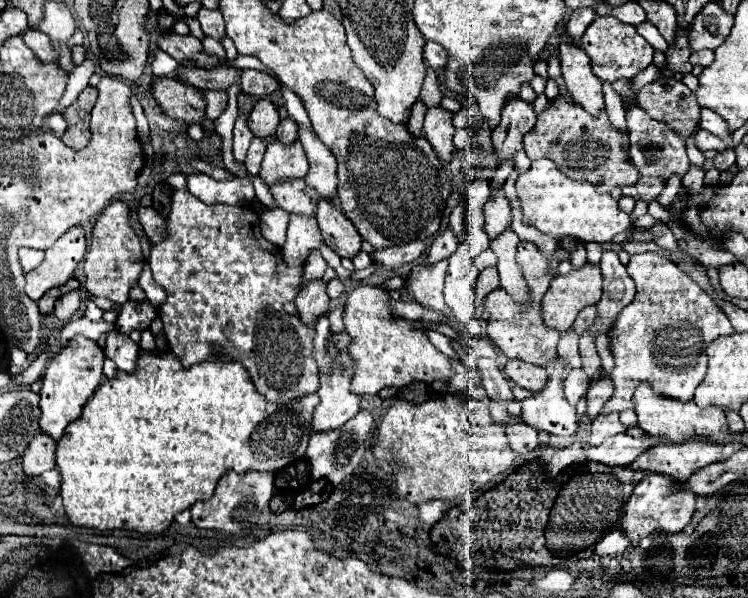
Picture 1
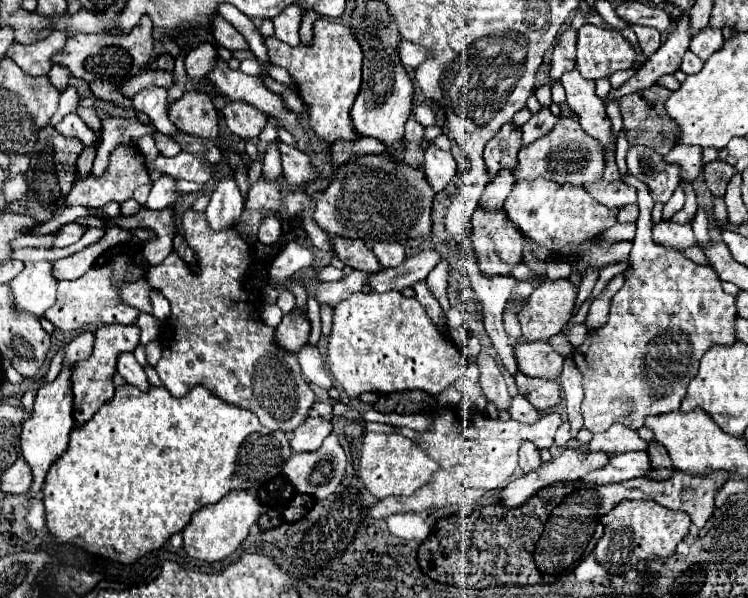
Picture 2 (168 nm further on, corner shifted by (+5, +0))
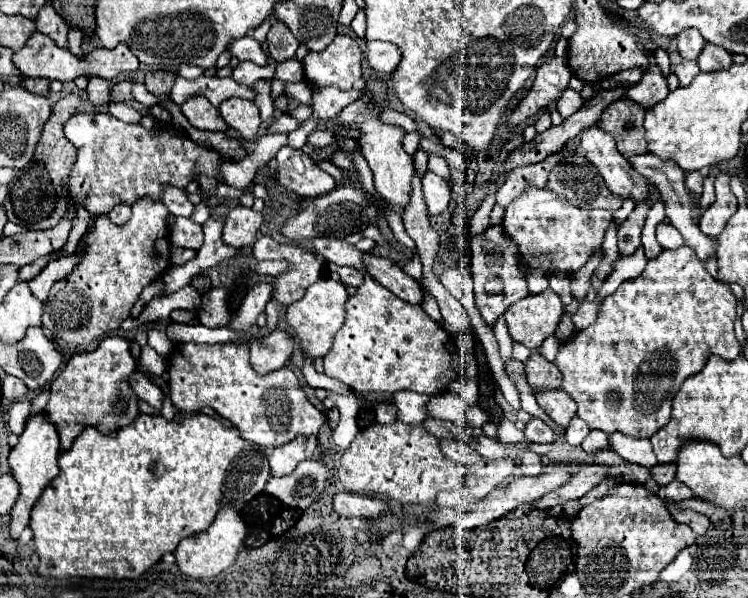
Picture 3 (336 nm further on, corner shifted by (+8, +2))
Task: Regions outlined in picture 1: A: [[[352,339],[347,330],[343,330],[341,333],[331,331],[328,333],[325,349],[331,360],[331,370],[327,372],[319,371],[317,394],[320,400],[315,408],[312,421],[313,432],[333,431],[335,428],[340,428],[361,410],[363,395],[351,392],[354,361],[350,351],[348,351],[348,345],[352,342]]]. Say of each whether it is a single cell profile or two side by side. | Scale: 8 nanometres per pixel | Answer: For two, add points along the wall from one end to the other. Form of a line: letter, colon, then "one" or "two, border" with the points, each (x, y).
A: one

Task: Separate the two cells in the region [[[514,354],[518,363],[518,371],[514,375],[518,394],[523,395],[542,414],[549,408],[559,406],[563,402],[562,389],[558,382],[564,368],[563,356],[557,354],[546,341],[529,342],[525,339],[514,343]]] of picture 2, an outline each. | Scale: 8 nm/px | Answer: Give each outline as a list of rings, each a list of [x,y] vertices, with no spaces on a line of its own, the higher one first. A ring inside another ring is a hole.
[[[523,339],[519,343],[514,343],[514,354],[518,371],[531,378],[558,381],[562,374],[563,356],[557,354],[546,341],[529,342]]]
[[[517,371],[514,378],[519,390],[518,394],[523,395],[542,414],[545,410],[555,408],[563,402],[562,389],[558,381],[531,378],[526,374],[522,374],[521,371]]]

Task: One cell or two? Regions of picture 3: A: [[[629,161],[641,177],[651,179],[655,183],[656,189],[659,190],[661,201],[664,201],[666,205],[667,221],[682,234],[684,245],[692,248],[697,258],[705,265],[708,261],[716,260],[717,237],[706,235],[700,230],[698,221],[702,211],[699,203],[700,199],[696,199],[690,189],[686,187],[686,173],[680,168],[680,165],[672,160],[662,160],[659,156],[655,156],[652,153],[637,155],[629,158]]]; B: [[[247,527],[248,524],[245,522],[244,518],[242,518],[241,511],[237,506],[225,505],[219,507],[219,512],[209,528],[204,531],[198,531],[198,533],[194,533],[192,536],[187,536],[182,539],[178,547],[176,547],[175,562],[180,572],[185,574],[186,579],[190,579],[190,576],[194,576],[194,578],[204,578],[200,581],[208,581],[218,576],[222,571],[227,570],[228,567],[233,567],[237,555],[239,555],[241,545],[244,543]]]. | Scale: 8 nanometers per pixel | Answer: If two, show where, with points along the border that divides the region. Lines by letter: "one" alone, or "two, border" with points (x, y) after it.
A: one
B: one

